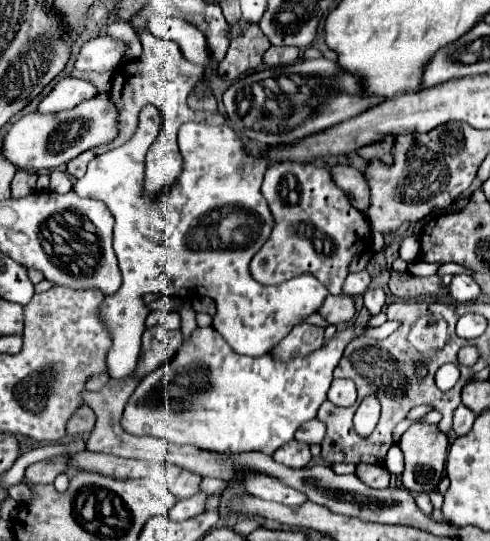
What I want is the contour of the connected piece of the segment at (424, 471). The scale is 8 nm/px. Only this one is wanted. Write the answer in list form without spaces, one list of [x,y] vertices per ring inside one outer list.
[[[412,425],[400,439],[400,449],[404,453],[404,473],[402,473],[402,485],[414,493],[430,493],[436,491],[436,485],[442,477],[446,453],[448,453],[448,437],[438,431],[436,425]]]

